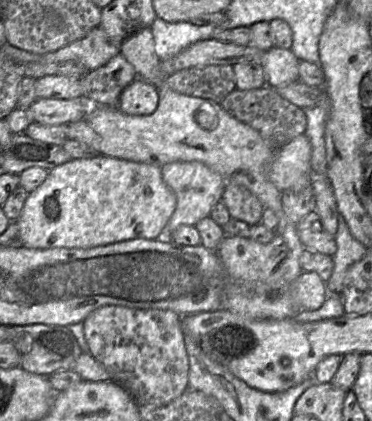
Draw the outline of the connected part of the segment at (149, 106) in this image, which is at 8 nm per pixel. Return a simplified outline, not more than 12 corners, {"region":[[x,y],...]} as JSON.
{"region":[[137,77],[121,92],[128,115],[156,110],[157,88]]}

